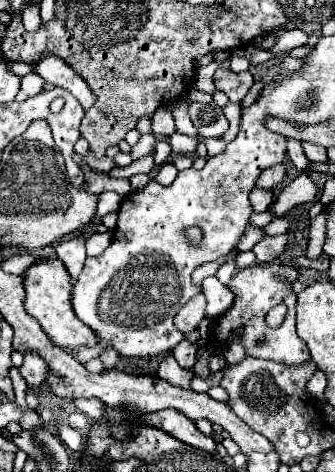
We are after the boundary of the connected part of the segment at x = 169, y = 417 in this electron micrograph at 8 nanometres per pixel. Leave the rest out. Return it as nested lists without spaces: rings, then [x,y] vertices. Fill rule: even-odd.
[[[165,409],[165,411],[157,411],[157,413],[145,413],[141,421],[167,431],[171,437],[175,437],[191,447],[197,447],[197,449],[203,449],[209,453],[217,451],[217,441],[207,437],[205,433],[201,433],[189,417],[181,415],[181,411]]]

